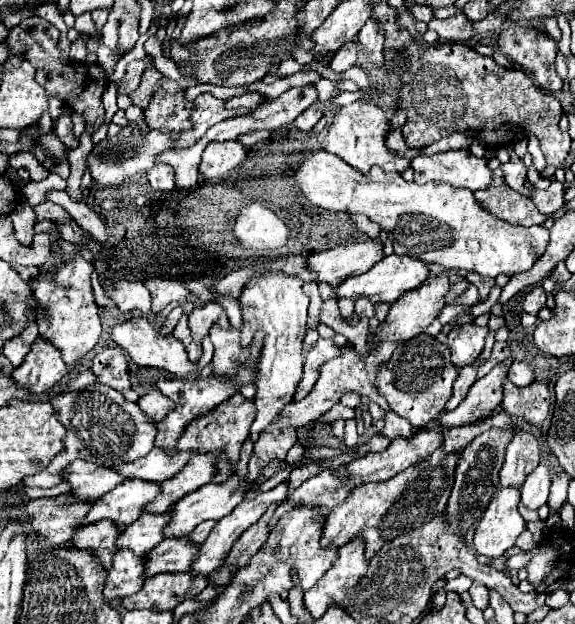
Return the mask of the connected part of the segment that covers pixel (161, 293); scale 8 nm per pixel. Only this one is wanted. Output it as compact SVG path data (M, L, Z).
M150 278L144 284L152 294L152 312L158 312L172 302L180 302L190 296L190 290L186 288L186 280Z

